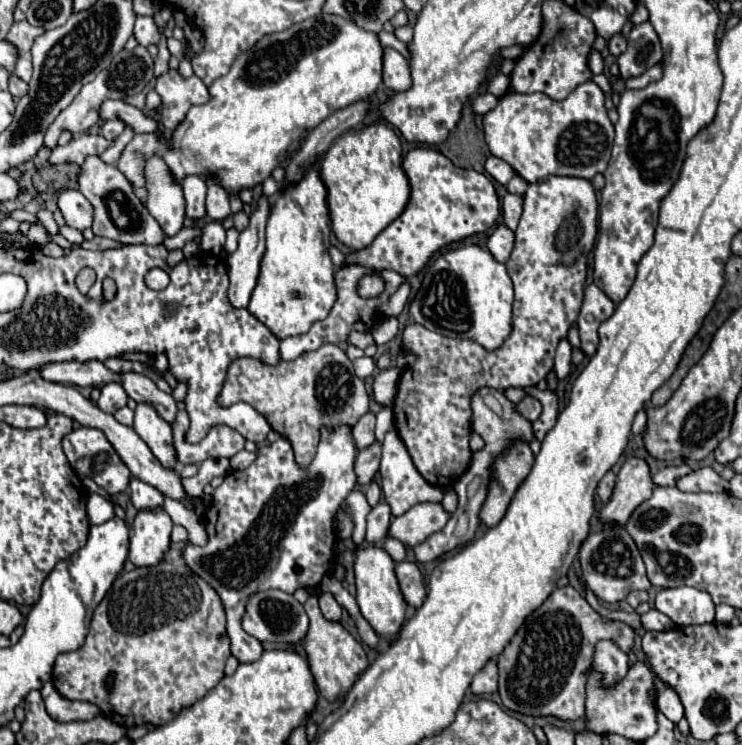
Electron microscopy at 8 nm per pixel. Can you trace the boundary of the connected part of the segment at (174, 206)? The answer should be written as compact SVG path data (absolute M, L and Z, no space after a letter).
M153 156L149 166L145 168L149 202L147 210L157 220L165 236L175 236L183 228L185 220L185 200L181 194L181 184L169 178L169 170L165 170L165 162L161 156Z

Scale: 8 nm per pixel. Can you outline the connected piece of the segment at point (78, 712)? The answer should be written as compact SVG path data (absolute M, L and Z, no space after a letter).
M47 682L41 688L41 696L43 696L43 702L45 702L49 716L53 720L59 720L59 722L75 722L75 720L89 722L101 714L101 710L95 704L73 702L73 700L61 698L61 694L57 694L57 690L53 688L51 682Z

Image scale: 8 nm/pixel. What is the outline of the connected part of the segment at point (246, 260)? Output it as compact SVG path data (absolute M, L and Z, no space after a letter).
M263 194L257 200L257 208L251 214L249 226L239 236L239 248L229 254L229 302L233 308L247 308L251 292L257 282L259 262L265 252L265 224L269 218L271 200Z

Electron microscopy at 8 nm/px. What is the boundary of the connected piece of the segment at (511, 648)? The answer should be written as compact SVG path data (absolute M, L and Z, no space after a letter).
M573 586L555 588L497 658L503 706L527 716L555 716L559 720L583 718L587 680L599 640L611 640L629 654L635 642L635 630L625 622L601 616Z

